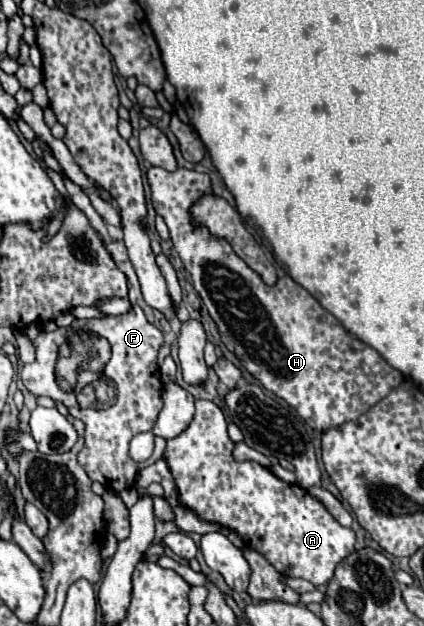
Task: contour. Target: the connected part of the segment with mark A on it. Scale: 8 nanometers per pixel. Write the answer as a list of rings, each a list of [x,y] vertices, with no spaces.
[[[196,400],[196,414],[190,426],[182,434],[178,434],[178,438],[166,442],[164,460],[168,462],[168,468],[174,476],[180,504],[192,510],[200,520],[216,522],[224,528],[234,530],[248,548],[264,554],[264,558],[284,576],[304,578],[310,580],[314,586],[328,584],[336,564],[354,550],[354,530],[338,524],[334,516],[324,508],[324,504],[310,496],[308,490],[300,488],[298,484],[288,484],[276,478],[266,466],[258,462],[236,460],[232,454],[236,444],[230,440],[226,428],[226,418],[214,402]]]

